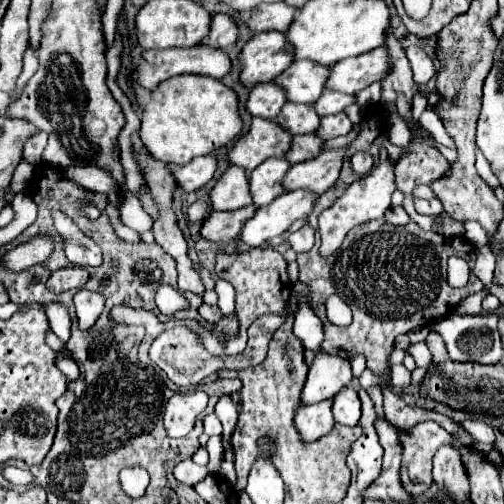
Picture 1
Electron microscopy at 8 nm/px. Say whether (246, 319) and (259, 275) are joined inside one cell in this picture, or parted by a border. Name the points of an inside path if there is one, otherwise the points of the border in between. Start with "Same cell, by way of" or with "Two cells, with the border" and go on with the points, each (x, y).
Same cell, by way of (247, 311)

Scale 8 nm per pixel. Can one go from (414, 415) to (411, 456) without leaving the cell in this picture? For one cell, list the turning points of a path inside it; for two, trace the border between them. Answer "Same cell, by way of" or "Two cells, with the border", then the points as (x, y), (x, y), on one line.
Two cells, with the border (398, 429), (408, 430), (418, 423), (433, 421), (447, 429), (450, 435)

